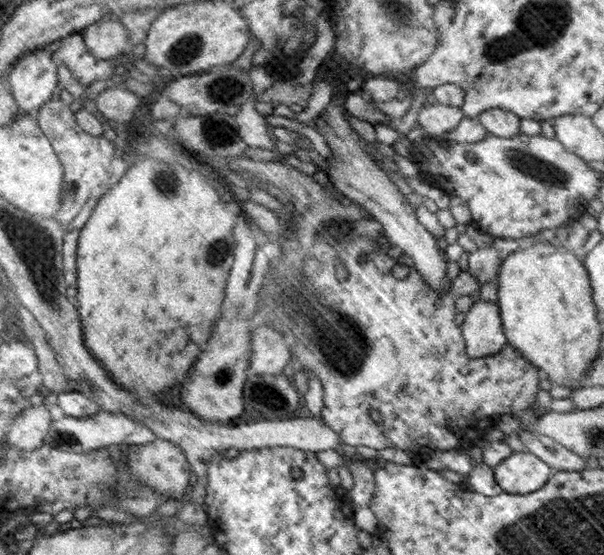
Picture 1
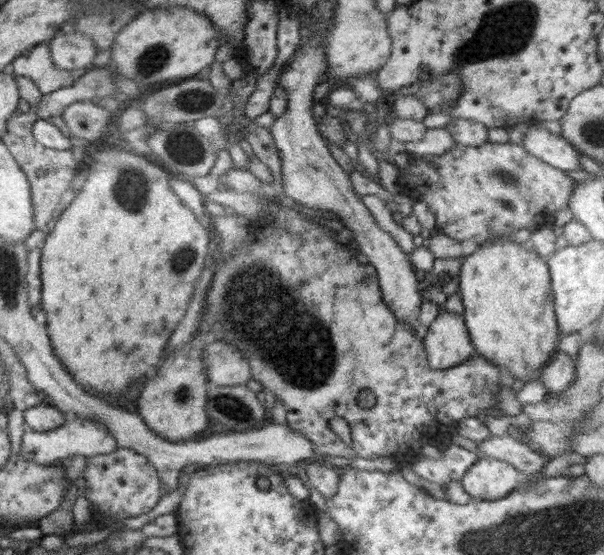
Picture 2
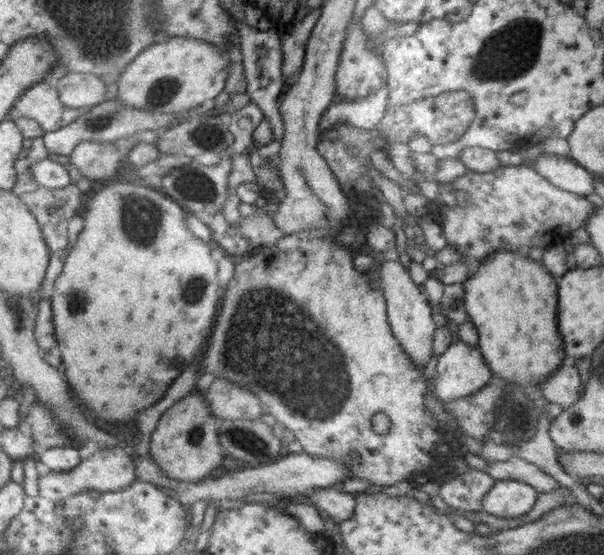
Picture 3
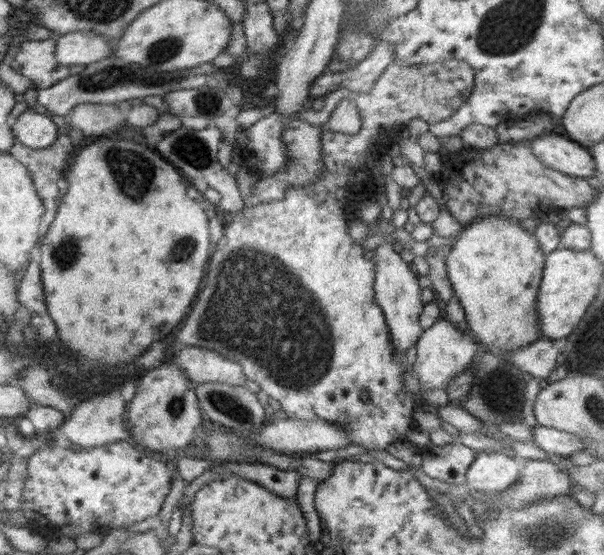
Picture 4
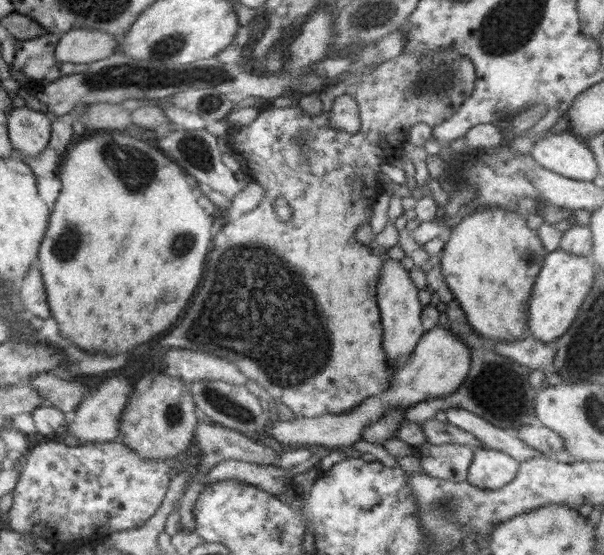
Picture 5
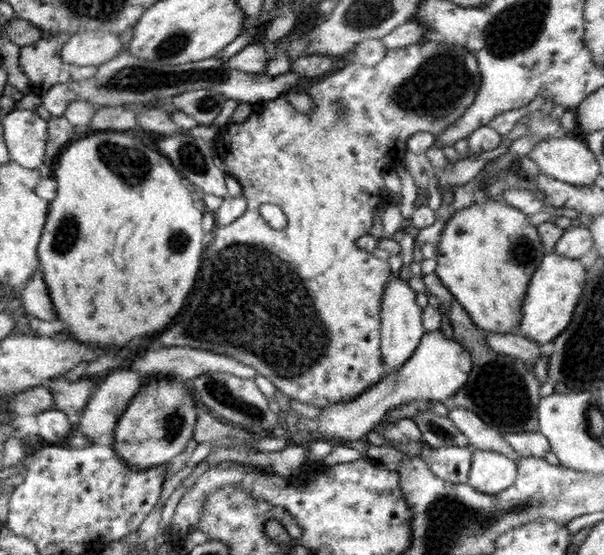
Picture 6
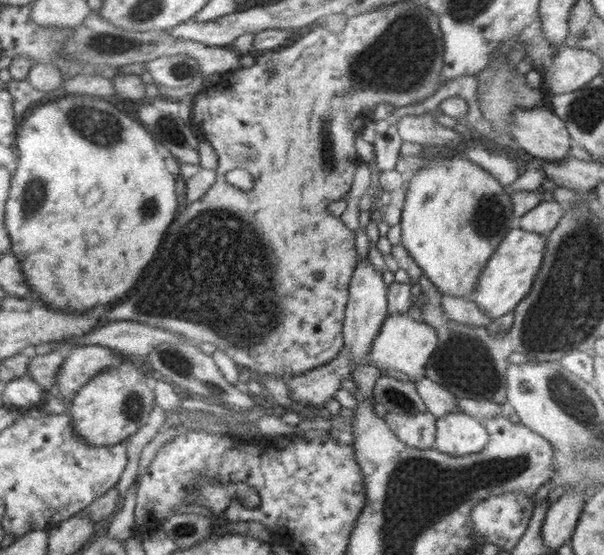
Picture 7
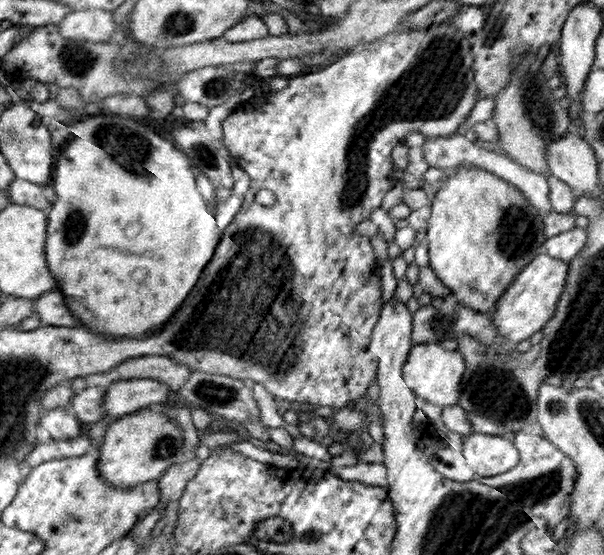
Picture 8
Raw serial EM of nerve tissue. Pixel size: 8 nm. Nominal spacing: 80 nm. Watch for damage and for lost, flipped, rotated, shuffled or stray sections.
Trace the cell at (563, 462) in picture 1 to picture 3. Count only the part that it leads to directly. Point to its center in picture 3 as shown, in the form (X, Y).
(515, 470)

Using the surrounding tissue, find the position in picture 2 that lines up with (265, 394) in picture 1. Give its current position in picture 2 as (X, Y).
(232, 406)

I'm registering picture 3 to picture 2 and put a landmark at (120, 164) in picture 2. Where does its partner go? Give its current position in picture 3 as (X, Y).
(127, 202)

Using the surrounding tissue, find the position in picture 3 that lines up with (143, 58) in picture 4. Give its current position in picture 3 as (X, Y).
(146, 96)

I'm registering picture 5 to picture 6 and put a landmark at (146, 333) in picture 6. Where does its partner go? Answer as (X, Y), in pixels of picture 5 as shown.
(141, 335)

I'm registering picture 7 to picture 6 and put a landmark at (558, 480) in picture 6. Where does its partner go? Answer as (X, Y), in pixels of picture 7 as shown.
(530, 443)

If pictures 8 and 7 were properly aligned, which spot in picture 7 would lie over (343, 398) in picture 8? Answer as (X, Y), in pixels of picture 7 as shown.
(305, 360)

